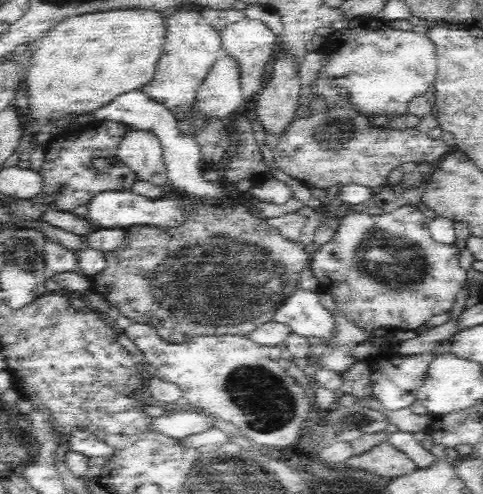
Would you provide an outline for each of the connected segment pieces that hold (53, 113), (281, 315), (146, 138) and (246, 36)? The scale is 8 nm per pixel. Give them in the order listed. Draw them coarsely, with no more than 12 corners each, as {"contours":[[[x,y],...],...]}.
{"contours":[[[72,16],[35,42],[29,119],[75,122],[148,84],[166,18]],[[297,288],[273,320],[304,338],[334,336],[318,291]],[[128,127],[115,159],[142,181],[162,188],[160,139]],[[260,20],[229,24],[219,33],[222,55],[240,67],[243,98],[262,90],[266,64],[279,49]]]}

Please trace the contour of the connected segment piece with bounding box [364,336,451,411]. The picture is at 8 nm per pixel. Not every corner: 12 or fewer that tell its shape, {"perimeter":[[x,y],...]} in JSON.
{"perimeter":[[394,345],[364,359],[373,397],[388,411],[412,406],[438,353],[400,355]]}

